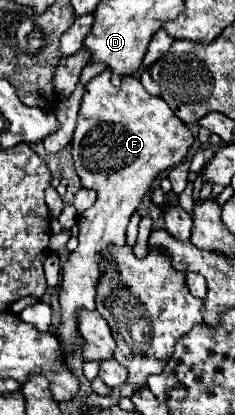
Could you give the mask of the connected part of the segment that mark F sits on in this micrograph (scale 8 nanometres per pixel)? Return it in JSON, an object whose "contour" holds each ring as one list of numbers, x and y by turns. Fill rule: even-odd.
{"contour":[[106,68,86,84,72,138,72,156,82,186,96,190,98,198,92,208,80,214,80,244,70,252,68,262,62,264,62,324,56,336,64,354,82,348,84,344,80,334,76,334,76,310,92,310,96,306,96,280,100,278,102,260,100,252,110,244,126,242,128,220,150,192,158,172,180,164,194,144,188,126,178,120,160,96,150,96,138,78,122,76,120,86,114,86,110,78,112,72]]}

